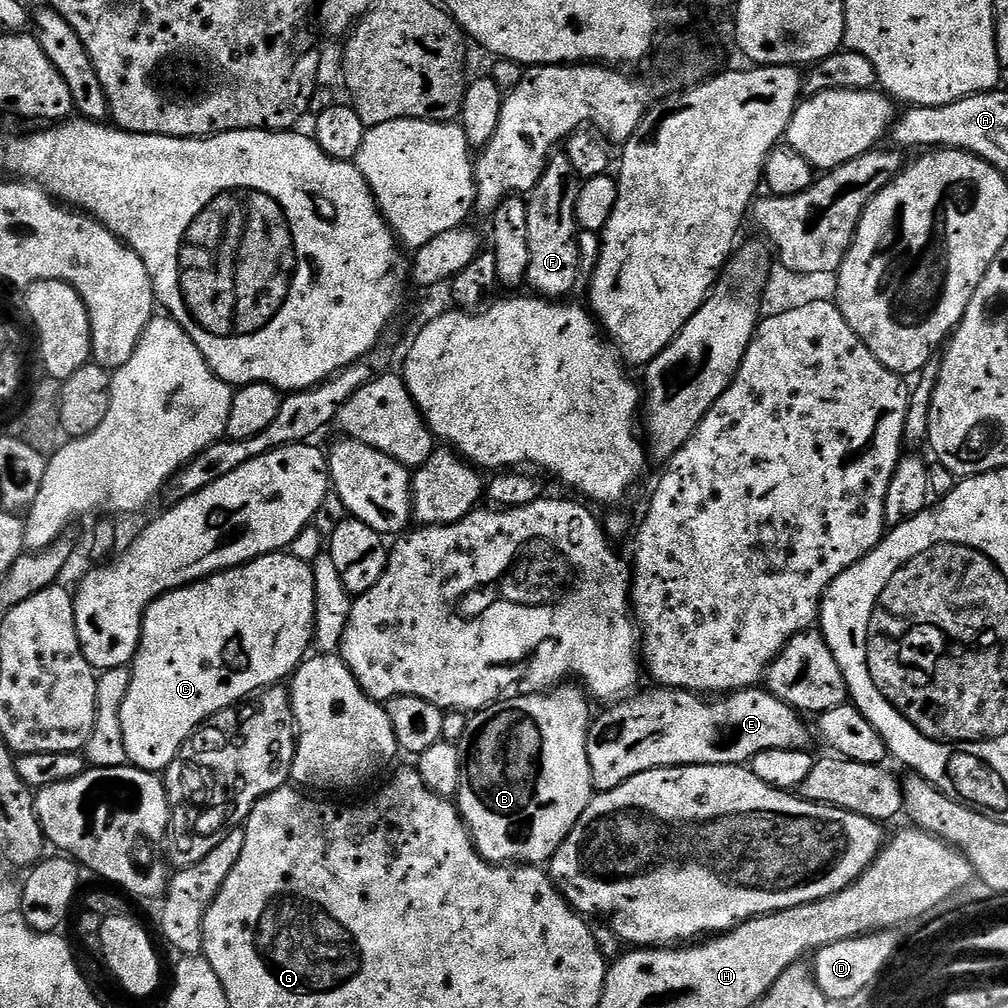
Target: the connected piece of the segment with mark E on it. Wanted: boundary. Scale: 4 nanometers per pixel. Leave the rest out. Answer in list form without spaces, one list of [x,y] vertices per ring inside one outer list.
[[[760,686],[712,699],[701,698],[683,688],[661,687],[656,691],[660,692],[629,695],[605,707],[608,709],[591,721],[588,757],[596,792],[614,790],[634,778],[634,774],[655,768],[684,768],[687,764],[747,765],[762,750],[807,749],[814,740],[809,725],[808,728],[804,725],[805,717]]]

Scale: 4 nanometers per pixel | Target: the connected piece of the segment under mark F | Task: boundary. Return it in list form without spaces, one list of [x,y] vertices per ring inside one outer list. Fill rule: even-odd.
[[[556,154],[549,159],[542,178],[527,193],[530,266],[526,284],[541,298],[559,301],[571,297],[568,295],[576,288],[580,276],[580,244],[575,240],[578,236],[576,203],[581,183],[567,155]]]

